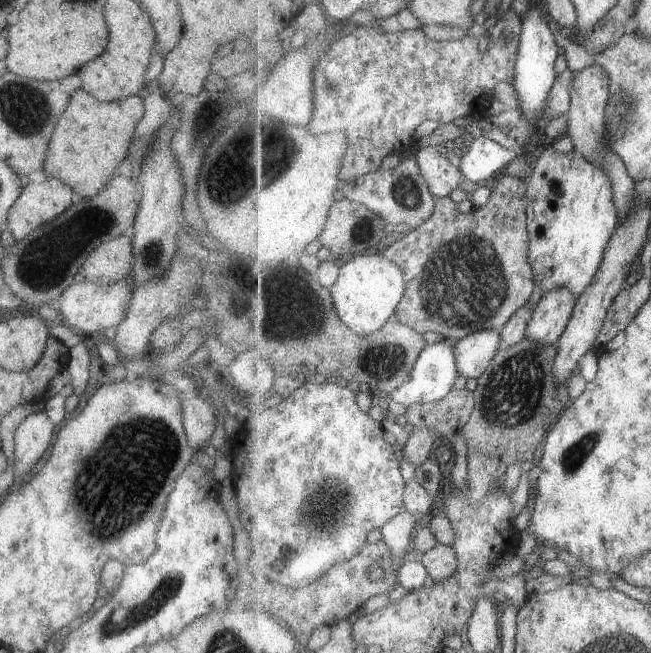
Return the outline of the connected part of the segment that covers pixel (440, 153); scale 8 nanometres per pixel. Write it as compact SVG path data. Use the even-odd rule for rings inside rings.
M436 145L421 147L416 154L416 159L427 184L432 188L437 199L449 197L464 178L457 161Z

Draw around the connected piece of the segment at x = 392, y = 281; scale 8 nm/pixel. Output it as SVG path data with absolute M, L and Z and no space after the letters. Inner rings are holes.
M382 252L355 254L341 268L337 282L330 288L335 308L343 324L360 335L379 330L395 317L397 305L406 291L403 269Z

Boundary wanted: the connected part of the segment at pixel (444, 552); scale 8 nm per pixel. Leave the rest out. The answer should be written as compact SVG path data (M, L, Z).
M438 543L423 554L422 563L436 582L449 578L459 568L460 560L455 546Z

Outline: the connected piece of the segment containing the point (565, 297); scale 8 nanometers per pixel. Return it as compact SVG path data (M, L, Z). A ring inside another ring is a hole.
M567 287L554 288L542 295L527 327L526 337L540 344L558 344L576 308L576 294Z

